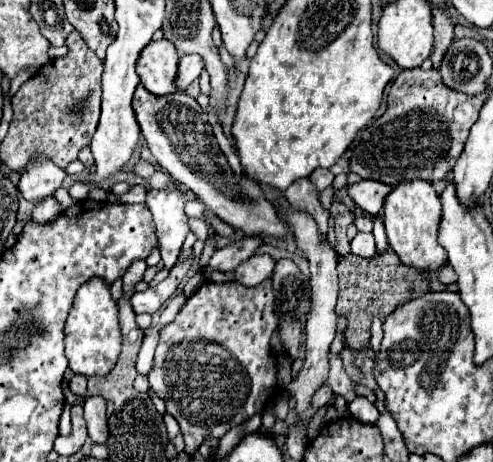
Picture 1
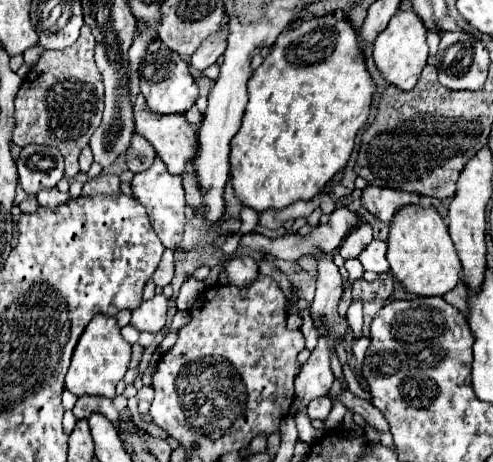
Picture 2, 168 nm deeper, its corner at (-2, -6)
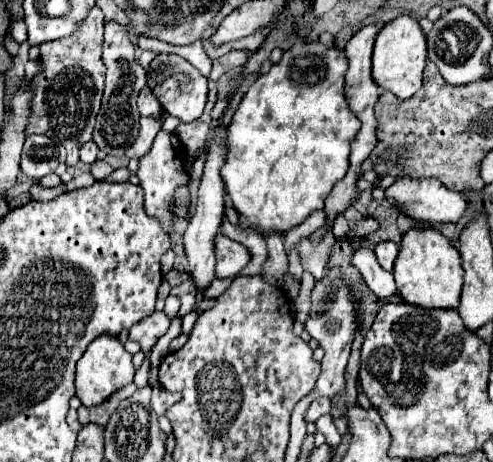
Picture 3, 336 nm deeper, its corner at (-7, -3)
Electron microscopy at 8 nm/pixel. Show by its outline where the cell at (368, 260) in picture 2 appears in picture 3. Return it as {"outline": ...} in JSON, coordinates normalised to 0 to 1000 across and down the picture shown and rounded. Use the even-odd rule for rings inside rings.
{"outline":[[[777,522],[769,530],[761,530],[761,552],[769,561],[769,574],[781,582],[781,587],[797,587],[797,569],[801,569],[801,556],[805,556],[805,526],[797,522]]]}

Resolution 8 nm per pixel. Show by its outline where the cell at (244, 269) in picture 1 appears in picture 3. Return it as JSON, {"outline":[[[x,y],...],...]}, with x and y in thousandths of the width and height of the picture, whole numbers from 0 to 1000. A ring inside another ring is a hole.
{"outline":[[[436,509],[436,556],[440,556],[440,600],[477,600],[505,569],[505,543],[489,526],[469,522],[465,513]]]}

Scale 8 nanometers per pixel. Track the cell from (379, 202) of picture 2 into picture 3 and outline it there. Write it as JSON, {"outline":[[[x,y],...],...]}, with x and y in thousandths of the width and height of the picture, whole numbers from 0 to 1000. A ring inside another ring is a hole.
{"outline":[[[813,383],[793,405],[781,409],[781,422],[801,426],[801,435],[813,444],[813,452],[826,457],[830,470],[842,470],[866,483],[927,483],[947,452],[947,426],[939,418],[907,409],[890,387]]]}

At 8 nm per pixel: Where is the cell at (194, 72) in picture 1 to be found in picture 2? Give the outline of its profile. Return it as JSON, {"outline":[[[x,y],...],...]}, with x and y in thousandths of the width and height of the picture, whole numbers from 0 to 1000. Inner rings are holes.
{"outline":[[[446,61],[446,69],[438,69],[434,78],[426,78],[426,87],[414,87],[410,100],[402,104],[402,113],[394,113],[385,139],[394,152],[410,156],[422,143],[430,143],[442,121],[454,113],[458,104],[458,61]]]}

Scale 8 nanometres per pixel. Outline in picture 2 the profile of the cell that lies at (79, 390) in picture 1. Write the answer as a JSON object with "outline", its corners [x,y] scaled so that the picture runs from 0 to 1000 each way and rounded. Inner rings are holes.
{"outline":[[[166,857],[166,861],[158,861],[146,892],[154,905],[178,905],[187,892],[215,896],[219,909],[227,909],[227,913],[235,913],[243,905],[239,887],[227,879],[227,866],[211,861],[211,857]]]}

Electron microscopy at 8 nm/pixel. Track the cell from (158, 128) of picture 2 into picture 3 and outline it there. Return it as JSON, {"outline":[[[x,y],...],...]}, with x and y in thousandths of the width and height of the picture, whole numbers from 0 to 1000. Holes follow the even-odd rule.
{"outline":[[[298,184],[282,197],[278,232],[282,232],[286,249],[306,249],[306,253],[323,253],[327,249],[327,245],[318,245],[318,240],[327,240],[327,227],[323,227],[323,219],[314,219],[314,206],[306,201],[306,193]]]}

